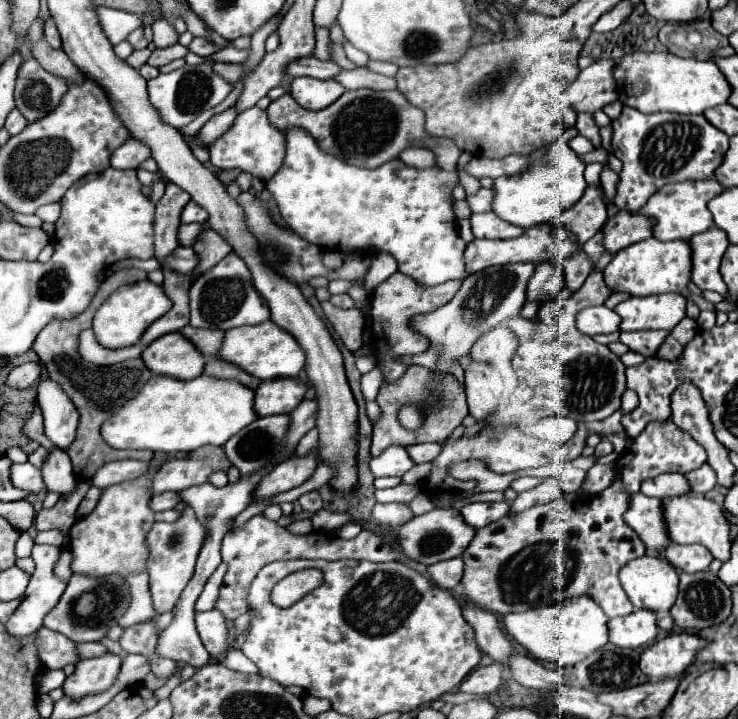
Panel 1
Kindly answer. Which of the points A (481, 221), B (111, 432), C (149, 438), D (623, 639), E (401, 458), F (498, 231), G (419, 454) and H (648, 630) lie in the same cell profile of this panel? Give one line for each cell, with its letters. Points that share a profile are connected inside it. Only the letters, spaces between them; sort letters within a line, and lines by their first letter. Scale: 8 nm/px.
A F
B C
D H
E
G

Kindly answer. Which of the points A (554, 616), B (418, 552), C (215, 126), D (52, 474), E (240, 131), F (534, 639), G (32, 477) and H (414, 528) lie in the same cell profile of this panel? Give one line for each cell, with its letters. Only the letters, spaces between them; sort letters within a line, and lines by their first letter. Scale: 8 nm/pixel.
A F
B H
C
D
E
G

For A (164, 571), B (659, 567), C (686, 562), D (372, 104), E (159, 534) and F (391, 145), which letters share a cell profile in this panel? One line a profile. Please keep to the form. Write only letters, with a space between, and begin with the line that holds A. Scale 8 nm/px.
A E
B
C
D F

